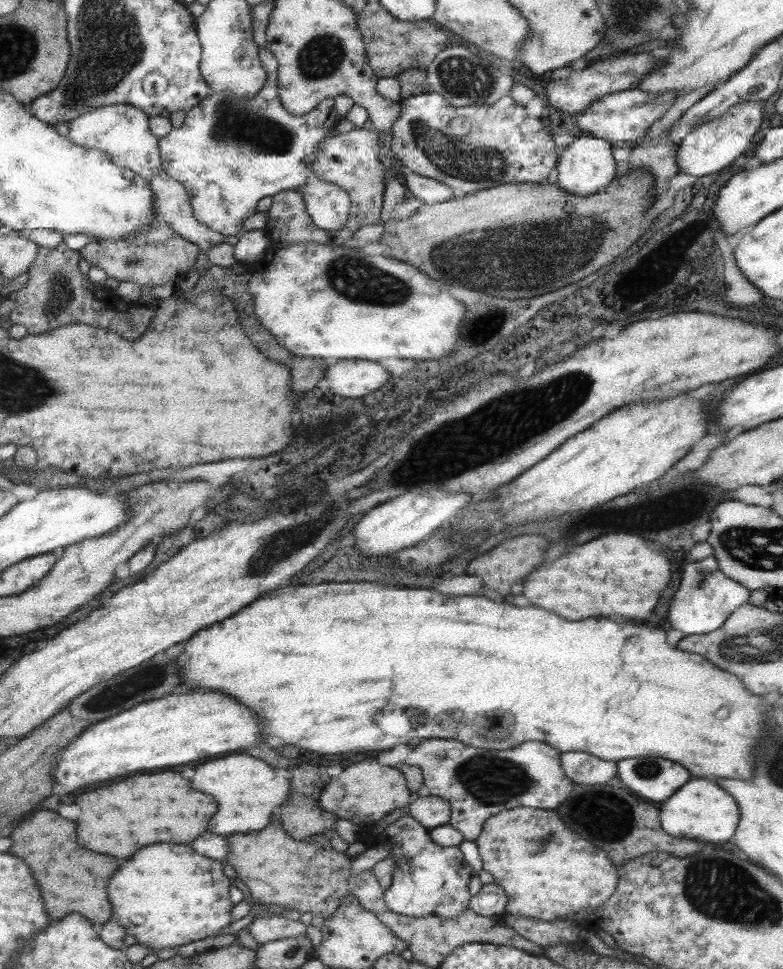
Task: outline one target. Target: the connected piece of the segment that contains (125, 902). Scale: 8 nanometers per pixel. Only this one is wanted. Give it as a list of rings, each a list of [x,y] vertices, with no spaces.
[[[153,844],[135,852],[135,856],[131,856],[131,860],[127,860],[111,880],[111,902],[115,904],[115,916],[127,928],[127,934],[152,952],[212,937],[234,921],[231,917],[234,904],[229,901],[229,880],[221,872],[221,863],[211,857],[199,856],[191,846],[183,844]]]

